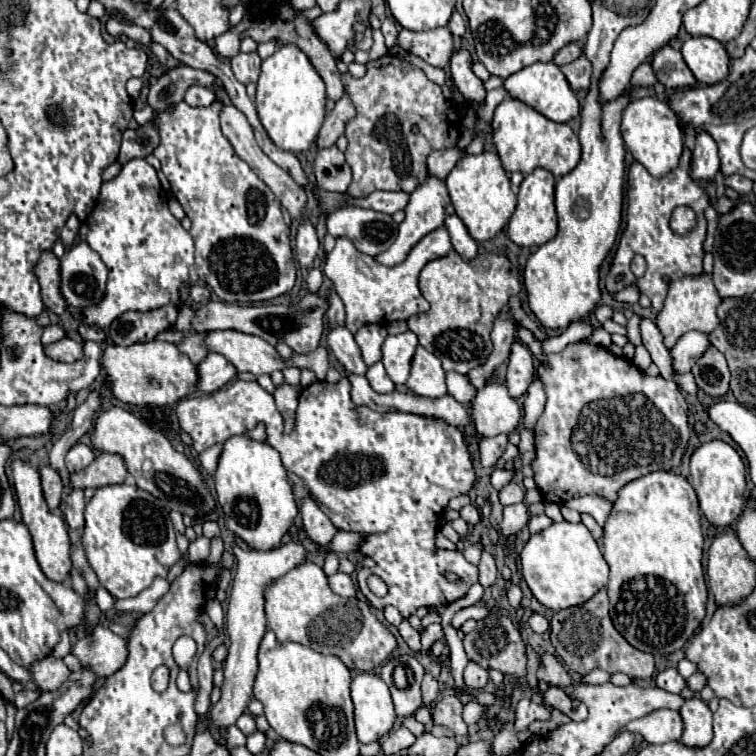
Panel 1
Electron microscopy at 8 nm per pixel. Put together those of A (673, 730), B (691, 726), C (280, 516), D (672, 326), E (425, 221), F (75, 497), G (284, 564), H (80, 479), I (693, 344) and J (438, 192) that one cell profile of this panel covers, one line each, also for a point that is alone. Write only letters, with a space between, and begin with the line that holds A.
A
B
C
D
E J
F
G
H
I

